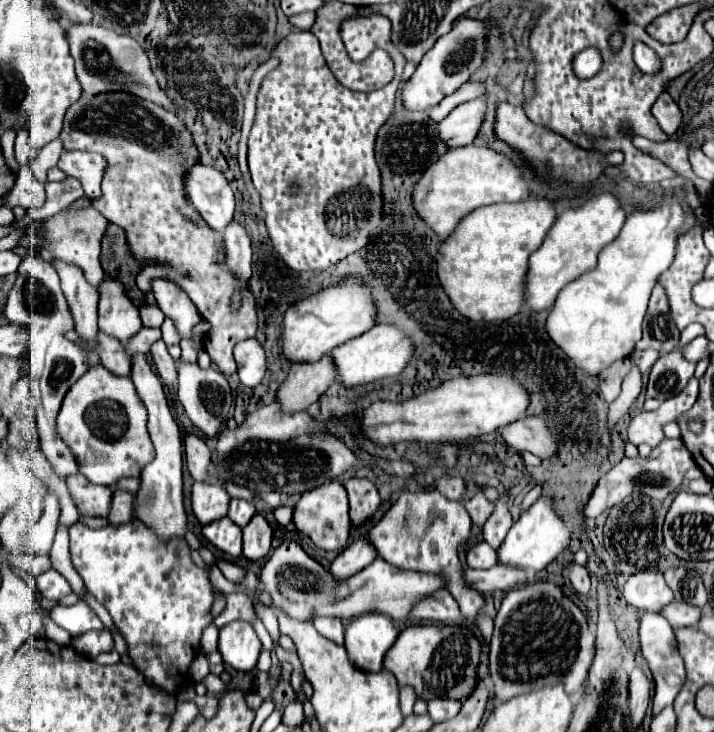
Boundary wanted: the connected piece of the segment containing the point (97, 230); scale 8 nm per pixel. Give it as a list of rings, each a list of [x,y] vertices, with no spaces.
[[[92,206],[82,210],[62,210],[46,220],[50,250],[60,260],[78,266],[84,272],[84,278],[88,280],[88,284],[92,284],[94,288],[100,288],[104,280],[104,272],[100,268],[98,256],[100,256],[100,238],[106,232],[106,226],[108,226],[108,220],[102,214],[98,214]]]

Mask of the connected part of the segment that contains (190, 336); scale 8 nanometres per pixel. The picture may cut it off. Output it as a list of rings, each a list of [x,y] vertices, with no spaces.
[[[156,280],[152,284],[152,294],[160,310],[166,314],[166,318],[174,322],[180,338],[190,340],[196,350],[204,350],[202,344],[204,334],[194,334],[194,326],[202,320],[202,316],[192,304],[192,300],[178,286],[172,286],[170,282],[164,280]]]

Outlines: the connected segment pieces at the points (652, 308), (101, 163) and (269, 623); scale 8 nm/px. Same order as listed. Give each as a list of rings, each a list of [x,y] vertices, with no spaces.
[[[658,284],[650,296],[648,312],[644,318],[644,336],[636,344],[636,350],[654,348],[658,352],[672,352],[678,344],[680,332],[672,320],[670,304],[664,288]]]
[[[62,150],[58,168],[62,172],[68,172],[68,176],[78,178],[84,186],[86,196],[94,200],[100,196],[100,182],[104,178],[104,170],[108,168],[108,160],[96,152]]]
[[[254,600],[254,604],[256,604],[256,606],[260,606],[260,616],[262,616],[264,626],[266,626],[266,630],[270,632],[272,640],[274,640],[274,642],[278,642],[278,638],[280,638],[280,630],[278,630],[278,620],[276,620],[274,610],[270,610],[270,608],[262,606],[262,604],[260,604],[260,602],[256,602],[256,600]]]

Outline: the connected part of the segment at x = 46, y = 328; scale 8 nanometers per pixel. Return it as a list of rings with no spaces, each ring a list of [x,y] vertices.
[[[30,254],[22,260],[18,268],[18,278],[8,294],[8,302],[4,308],[4,316],[12,324],[26,326],[30,338],[28,338],[28,358],[32,364],[30,370],[30,388],[32,396],[36,398],[36,412],[38,412],[38,432],[40,432],[40,448],[44,456],[56,466],[56,472],[60,476],[74,476],[78,474],[78,462],[72,456],[72,450],[68,444],[60,438],[56,428],[56,416],[60,412],[62,400],[70,386],[88,370],[84,366],[84,354],[80,354],[80,348],[64,338],[64,332],[72,330],[72,316],[66,304],[66,298],[60,290],[58,272],[52,266],[50,260],[46,260],[40,254]]]

